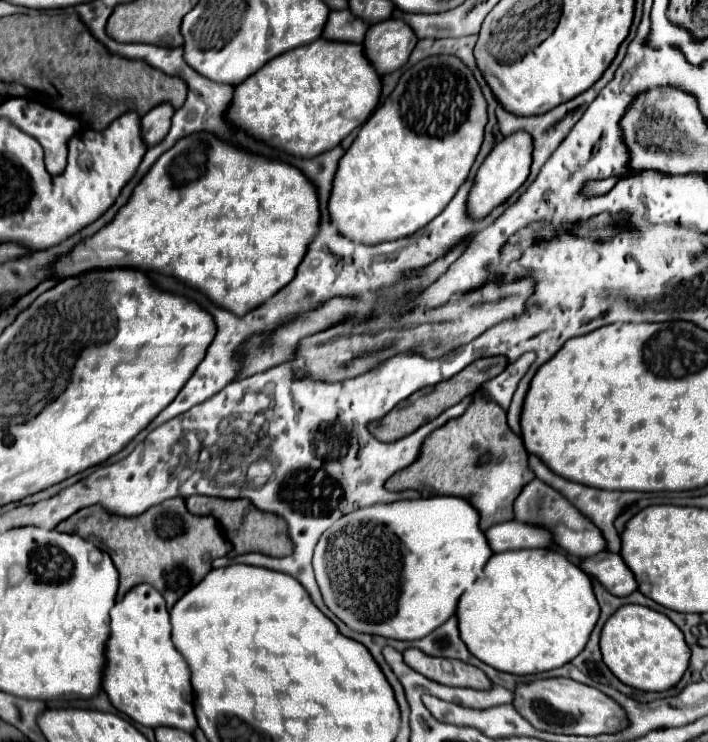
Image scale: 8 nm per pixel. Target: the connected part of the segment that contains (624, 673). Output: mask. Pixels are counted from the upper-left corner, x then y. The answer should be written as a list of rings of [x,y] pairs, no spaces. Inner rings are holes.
[[[627,604],[609,616],[601,630],[601,654],[609,670],[627,686],[647,692],[663,692],[673,688],[689,664],[689,648],[683,632],[661,612],[647,606]]]

